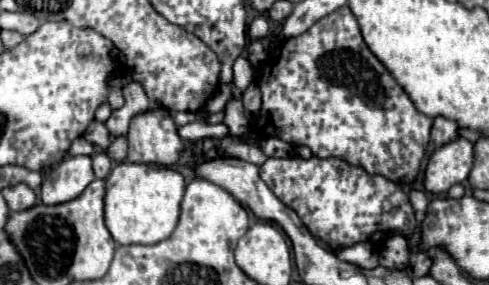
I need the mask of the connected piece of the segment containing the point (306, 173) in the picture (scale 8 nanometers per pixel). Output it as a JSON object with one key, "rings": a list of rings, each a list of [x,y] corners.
{"rings":[[[268,158],[260,168],[260,178],[276,198],[300,216],[310,234],[326,242],[330,248],[364,242],[374,230],[384,230],[386,234],[402,232],[410,238],[416,226],[410,200],[398,184],[382,176],[368,176],[362,168],[350,166],[340,158]]]}

